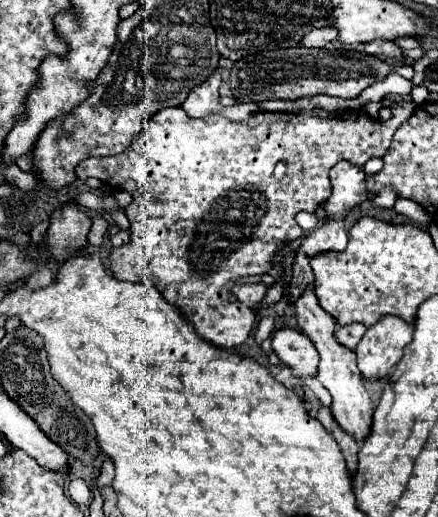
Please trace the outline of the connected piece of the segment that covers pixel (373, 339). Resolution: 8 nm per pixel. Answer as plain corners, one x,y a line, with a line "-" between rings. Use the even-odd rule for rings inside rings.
387,315
373,327
369,327
363,339
355,347
357,367
363,379
375,381
387,377
387,373
403,357
405,345
413,337
413,323

